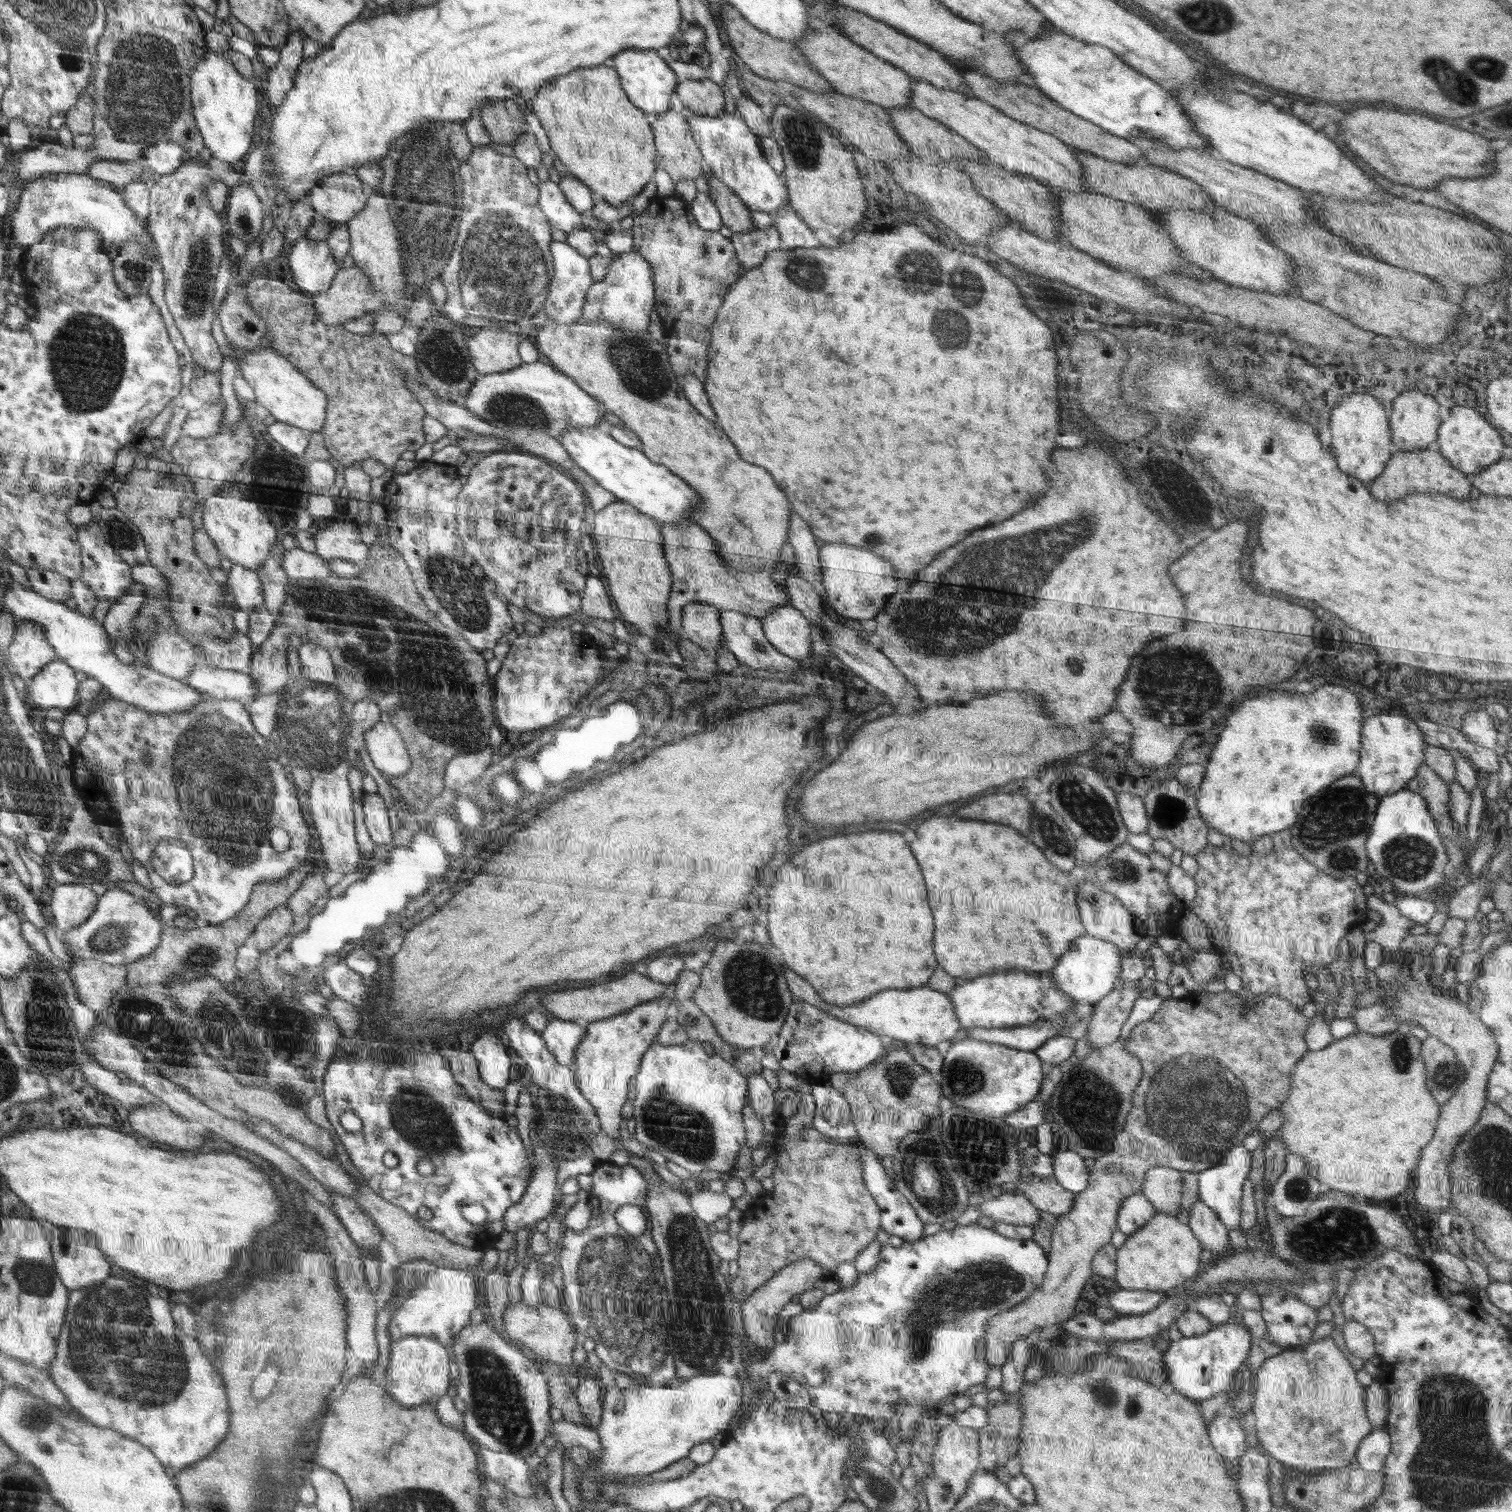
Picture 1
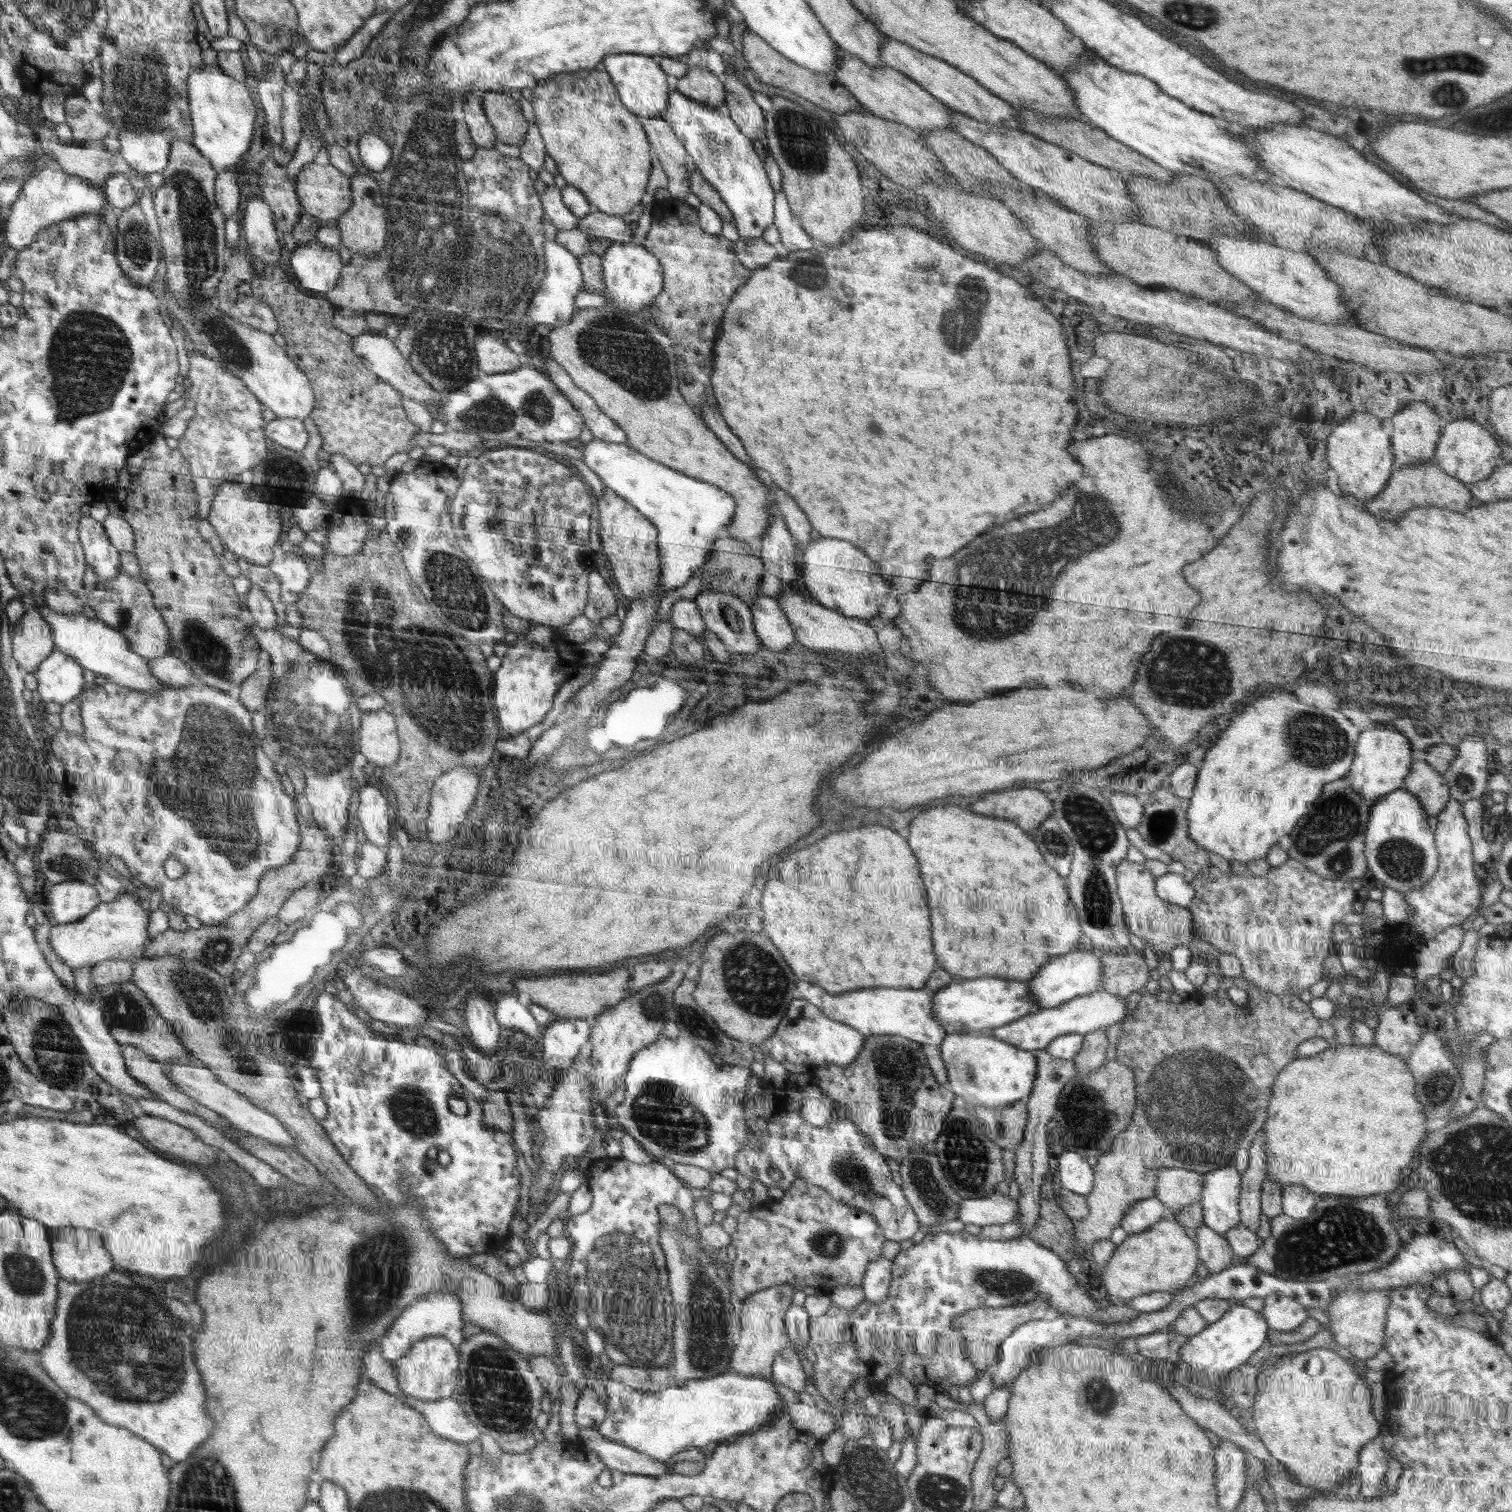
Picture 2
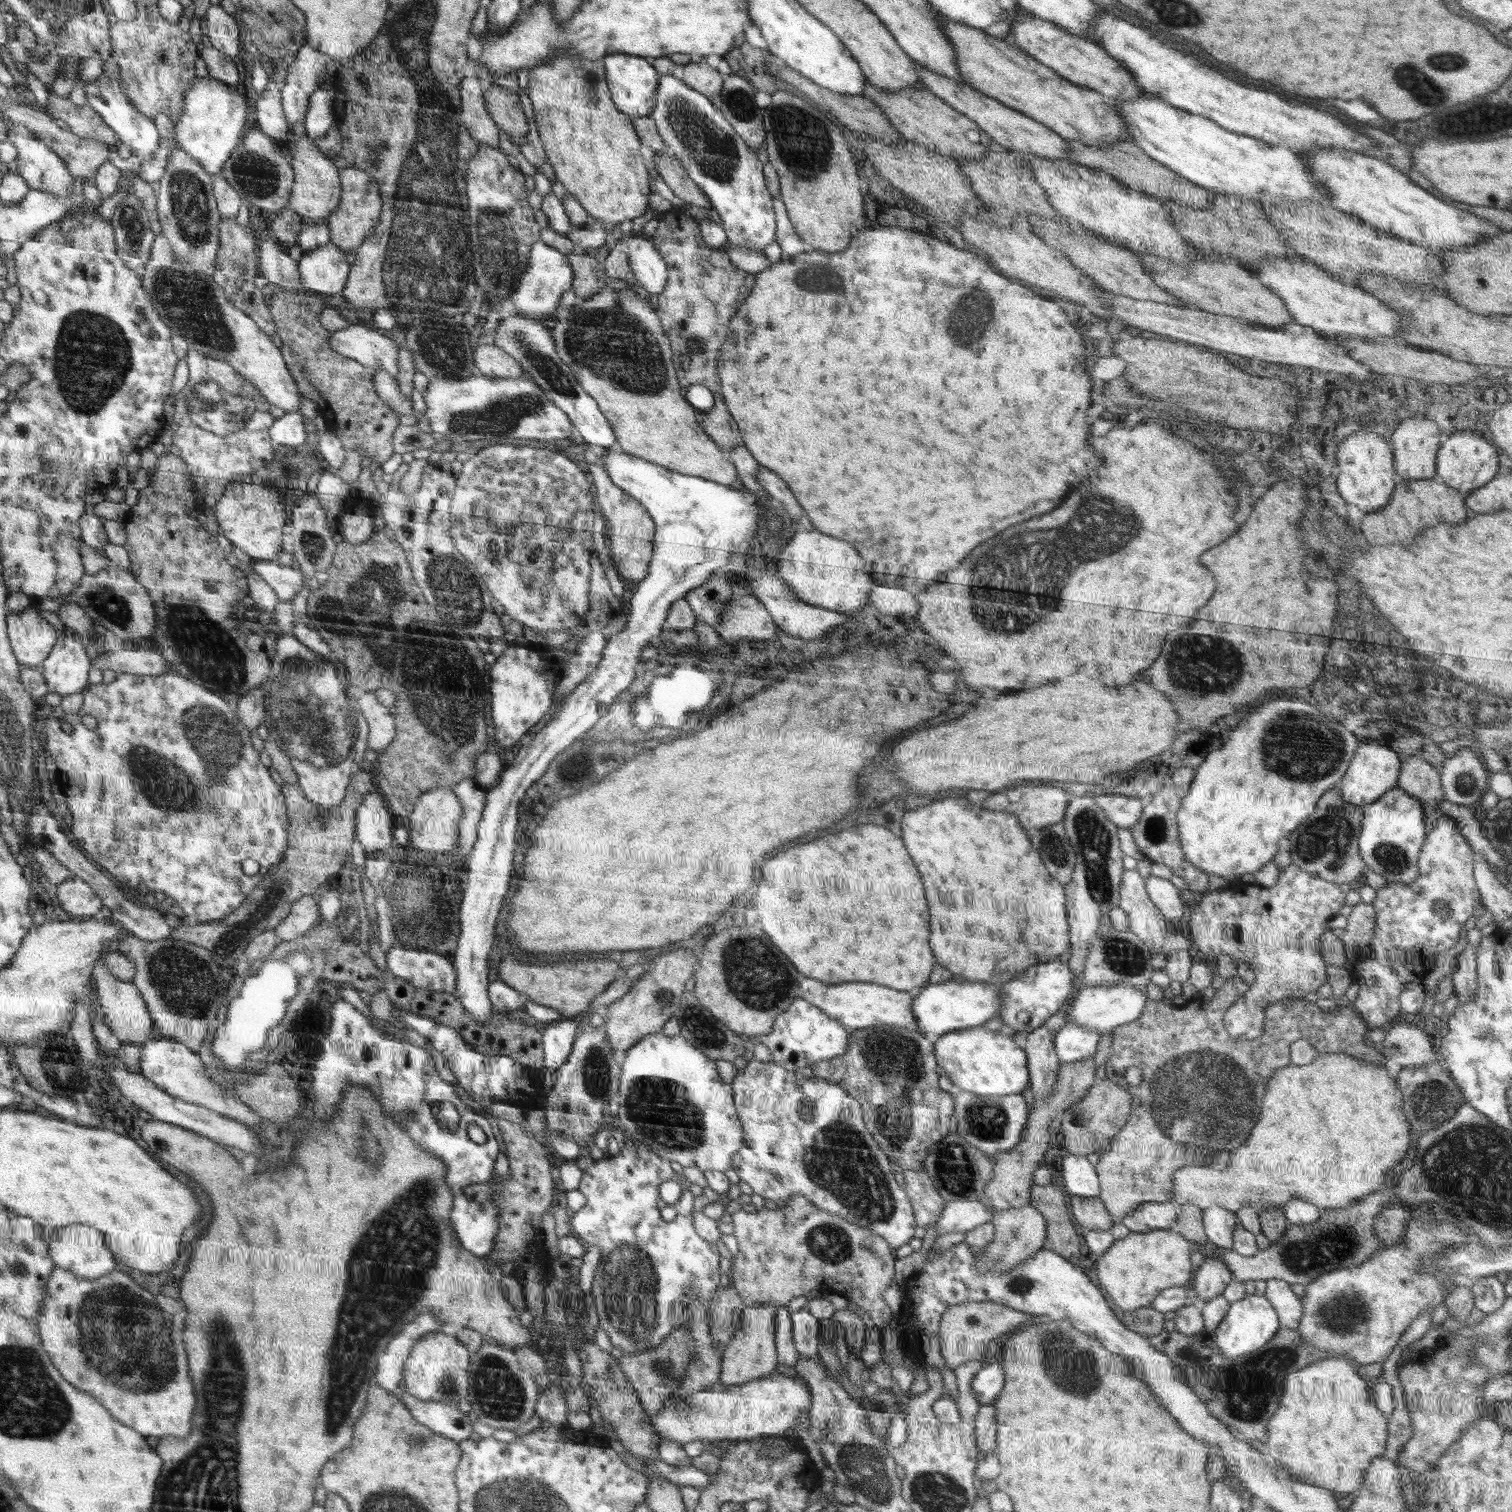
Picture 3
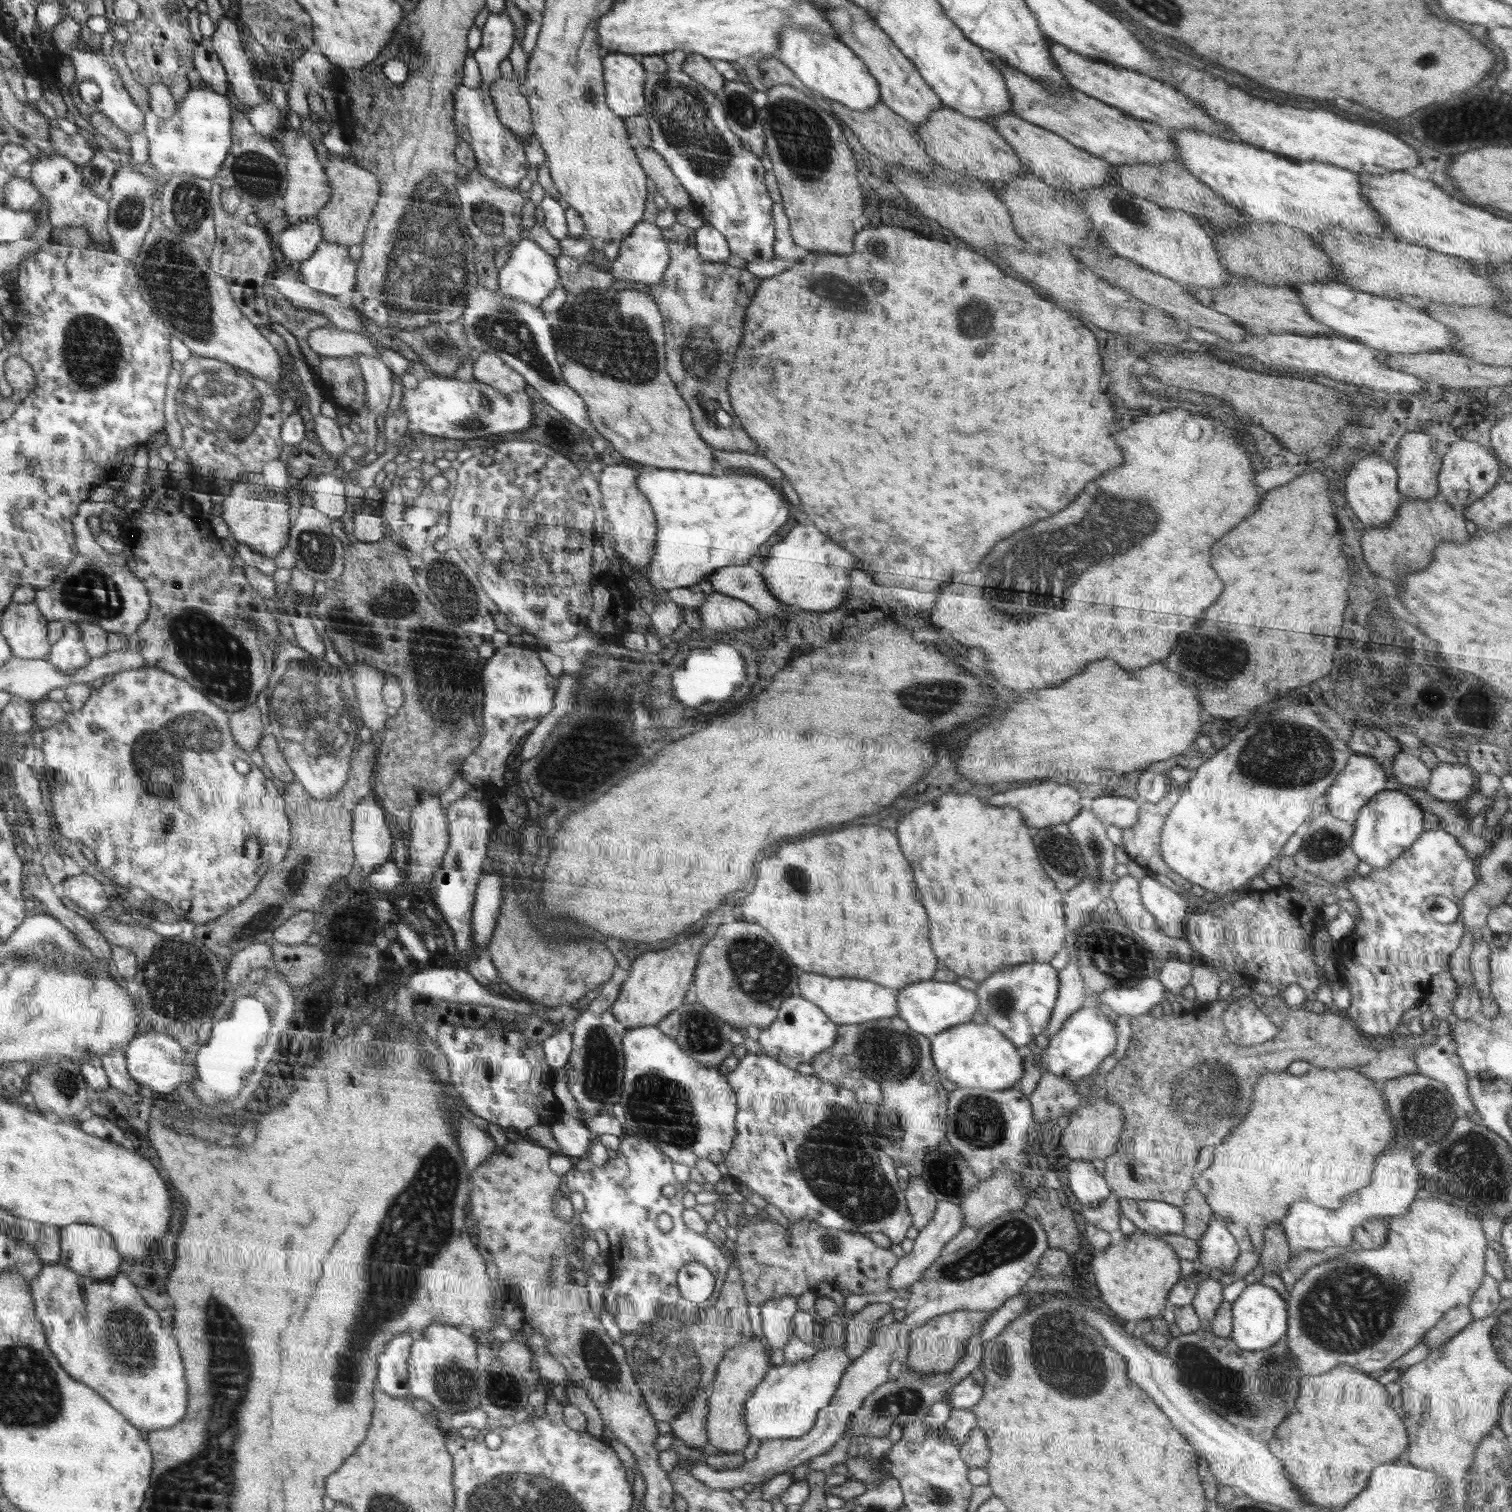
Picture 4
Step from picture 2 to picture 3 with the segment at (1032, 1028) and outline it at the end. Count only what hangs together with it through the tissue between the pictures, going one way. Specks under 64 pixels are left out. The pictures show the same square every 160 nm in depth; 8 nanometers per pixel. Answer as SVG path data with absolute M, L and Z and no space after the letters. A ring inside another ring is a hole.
M1129 984L1085 986L1076 995L1073 1004L1067 1008L1067 1023L1078 1023L1090 1030L1108 1034L1117 1026L1136 1020L1147 1004L1146 991Z

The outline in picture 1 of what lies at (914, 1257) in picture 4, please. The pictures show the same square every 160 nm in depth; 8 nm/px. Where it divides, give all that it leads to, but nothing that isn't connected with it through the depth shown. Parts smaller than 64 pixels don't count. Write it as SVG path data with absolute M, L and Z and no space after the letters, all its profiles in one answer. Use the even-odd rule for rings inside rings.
M1003 1192L998 1198L989 1196L977 1204L981 1216L993 1218L995 1222L1015 1225L1035 1225L1039 1221L1039 1210L1020 1192Z

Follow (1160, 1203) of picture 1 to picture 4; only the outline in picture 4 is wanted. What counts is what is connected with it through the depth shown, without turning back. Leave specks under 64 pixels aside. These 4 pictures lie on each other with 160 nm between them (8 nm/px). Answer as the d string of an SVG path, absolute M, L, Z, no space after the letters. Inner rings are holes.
M1312 1066L1302 1076L1285 1071L1264 1074L1253 1090L1246 1118L1215 1146L1212 1164L1196 1173L1194 1187L1206 1197L1214 1213L1262 1230L1281 1222L1294 1202L1310 1201L1322 1208L1337 1209L1346 1197L1369 1186L1374 1156L1384 1152L1392 1138L1385 1097L1373 1083L1350 1068L1332 1071Z

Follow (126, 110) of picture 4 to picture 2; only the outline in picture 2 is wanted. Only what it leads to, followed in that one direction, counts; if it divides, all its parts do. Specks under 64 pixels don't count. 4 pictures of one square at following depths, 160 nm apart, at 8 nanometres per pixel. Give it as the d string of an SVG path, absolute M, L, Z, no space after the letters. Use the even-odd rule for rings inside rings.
M120 130L117 137L120 140L122 158L140 172L161 173L168 164L170 156L170 138L160 132L132 132Z

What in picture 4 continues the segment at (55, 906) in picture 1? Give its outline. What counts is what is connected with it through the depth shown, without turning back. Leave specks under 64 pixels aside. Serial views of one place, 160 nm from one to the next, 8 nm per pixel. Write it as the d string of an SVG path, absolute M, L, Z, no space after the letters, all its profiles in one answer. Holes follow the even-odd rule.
M87 873L67 877L62 884L64 896L86 912L96 915L111 906L108 884L101 883Z

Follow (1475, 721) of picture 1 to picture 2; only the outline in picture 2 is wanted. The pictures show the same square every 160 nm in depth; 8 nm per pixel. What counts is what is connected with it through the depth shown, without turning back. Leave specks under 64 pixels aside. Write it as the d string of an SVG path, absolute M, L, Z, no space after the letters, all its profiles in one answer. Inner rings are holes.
M1479 733L1470 734L1468 738L1460 742L1457 746L1458 758L1452 762L1447 772L1442 774L1449 788L1449 797L1462 805L1469 800L1484 798L1488 792L1489 776L1488 769L1486 769L1488 753L1486 753L1486 743L1480 736Z

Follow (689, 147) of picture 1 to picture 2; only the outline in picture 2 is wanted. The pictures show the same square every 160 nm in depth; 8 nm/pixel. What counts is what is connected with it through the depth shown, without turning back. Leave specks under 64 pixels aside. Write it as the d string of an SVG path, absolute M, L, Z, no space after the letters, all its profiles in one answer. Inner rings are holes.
M660 117L642 119L644 130L648 130L648 140L656 149L656 156L668 177L668 192L673 198L684 200L689 193L689 176L696 170L685 147L672 132L672 127Z

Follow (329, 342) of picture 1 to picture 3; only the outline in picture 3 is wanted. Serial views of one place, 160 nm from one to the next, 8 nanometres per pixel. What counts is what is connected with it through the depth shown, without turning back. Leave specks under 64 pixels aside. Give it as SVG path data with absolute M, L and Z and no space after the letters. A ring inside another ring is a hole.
M269 282L261 289L265 296L265 303L272 315L276 334L282 340L282 350L284 358L287 360L288 368L291 370L292 378L298 383L300 395L311 400L318 409L318 415L323 416L327 422L328 430L336 435L343 444L345 450L345 463L334 472L346 483L352 484L360 474L364 463L367 461L378 461L380 466L392 456L393 452L393 432L400 425L400 420L396 413L390 409L382 398L376 394L374 387L375 371L372 367L363 366L355 359L348 358L331 348L329 336L331 331L326 330L319 321L320 313L326 308L327 303L314 296L308 296L305 292L291 292L284 290L277 284ZM358 449L364 451L364 456L360 455Z

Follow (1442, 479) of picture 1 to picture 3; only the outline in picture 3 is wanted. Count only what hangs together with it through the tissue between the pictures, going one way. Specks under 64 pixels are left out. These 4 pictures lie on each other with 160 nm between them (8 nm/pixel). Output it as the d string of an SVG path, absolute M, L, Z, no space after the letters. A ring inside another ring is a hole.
M1437 474L1430 480L1397 480L1391 499L1386 506L1376 512L1365 514L1360 530L1367 544L1410 544L1421 531L1441 522L1448 524L1464 524L1468 518L1464 494L1443 483Z

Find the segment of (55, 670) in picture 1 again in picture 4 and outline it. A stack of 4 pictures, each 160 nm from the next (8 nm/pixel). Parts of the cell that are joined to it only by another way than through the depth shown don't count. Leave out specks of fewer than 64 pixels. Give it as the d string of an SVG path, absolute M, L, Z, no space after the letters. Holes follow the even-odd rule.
M67 623L64 634L52 646L51 654L46 659L65 675L71 675L90 662L86 649L78 625Z

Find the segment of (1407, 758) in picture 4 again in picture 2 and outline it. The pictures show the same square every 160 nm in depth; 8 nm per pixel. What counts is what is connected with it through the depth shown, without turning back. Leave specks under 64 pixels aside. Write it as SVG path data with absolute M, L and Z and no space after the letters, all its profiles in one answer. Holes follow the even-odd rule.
M1414 757L1402 788L1418 797L1427 815L1437 816L1451 799L1443 775L1420 758Z

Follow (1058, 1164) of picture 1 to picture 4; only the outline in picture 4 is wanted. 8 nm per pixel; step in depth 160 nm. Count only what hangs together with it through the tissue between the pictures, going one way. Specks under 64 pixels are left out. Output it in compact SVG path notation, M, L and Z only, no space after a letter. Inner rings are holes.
M1072 1160L1068 1165L1068 1179L1074 1196L1088 1208L1096 1208L1111 1193L1106 1180L1088 1161Z

